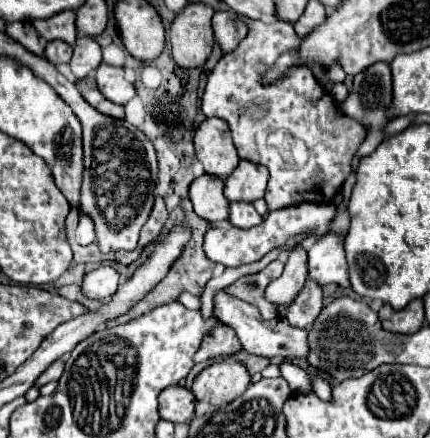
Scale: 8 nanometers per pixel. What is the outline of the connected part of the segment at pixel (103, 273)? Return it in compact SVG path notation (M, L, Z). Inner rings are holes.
M100 265L98 269L86 273L84 283L82 283L82 293L88 299L106 299L110 295L114 295L114 291L118 289L118 271L110 265Z

